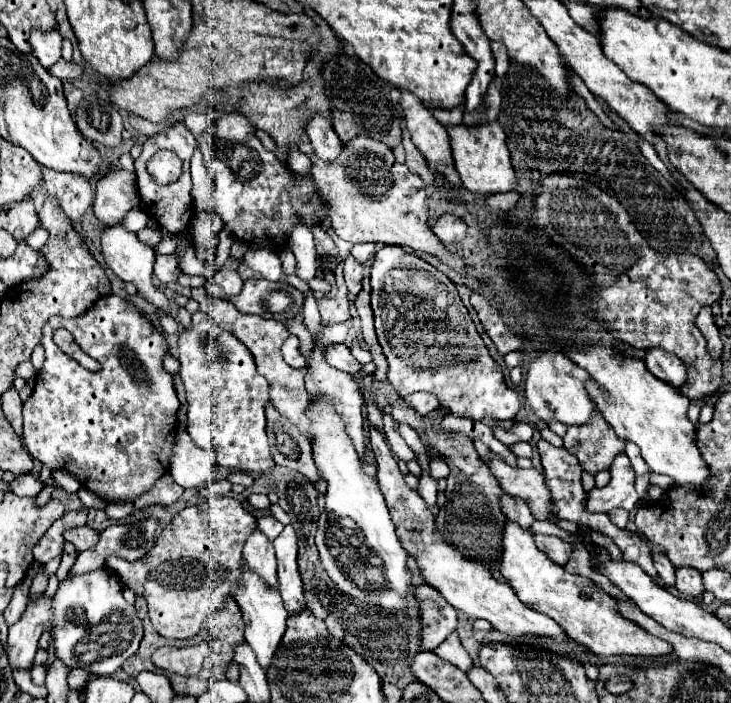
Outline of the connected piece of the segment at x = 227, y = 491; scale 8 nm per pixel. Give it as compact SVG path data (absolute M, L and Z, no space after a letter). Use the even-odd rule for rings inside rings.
M223 479L223 481L213 481L213 483L209 483L207 487L199 489L197 495L199 495L199 497L207 497L207 499L223 497L223 495L231 495L231 483L229 483L227 479Z

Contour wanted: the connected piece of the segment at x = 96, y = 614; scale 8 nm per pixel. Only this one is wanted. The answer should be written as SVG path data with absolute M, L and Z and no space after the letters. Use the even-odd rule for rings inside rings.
M101 567L101 569L89 571L87 575L69 573L59 583L57 593L55 593L53 599L47 599L45 595L39 595L35 601L31 601L31 597L27 599L27 608L21 619L15 625L9 627L7 655L9 655L11 667L21 667L21 669L31 667L31 661L35 657L38 649L37 643L43 631L49 631L49 635L53 639L53 647L55 647L55 657L61 659L69 669L83 667L83 669L91 671L93 675L111 675L123 665L125 659L129 659L137 651L139 641L143 637L143 623L137 617L135 607L123 599L121 579L113 571Z

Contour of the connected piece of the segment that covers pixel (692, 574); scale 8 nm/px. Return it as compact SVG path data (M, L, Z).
M679 567L675 571L675 587L681 593L693 595L693 597L701 597L703 595L703 583L701 583L701 573L693 567Z

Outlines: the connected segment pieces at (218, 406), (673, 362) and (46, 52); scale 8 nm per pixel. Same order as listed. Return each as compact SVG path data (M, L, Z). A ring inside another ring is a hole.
M195 311L191 315L191 327L179 331L179 361L181 361L181 379L185 385L185 395L189 401L189 421L187 421L187 433L191 435L193 443L209 449L217 457L217 465L233 469L233 471L271 471L275 467L267 431L265 431L265 403L269 401L269 385L267 381L257 373L255 359L251 351L229 331L223 331L213 323L213 319L203 313Z
M647 349L645 355L645 367L661 381L673 385L673 387L681 387L685 383L685 365L671 353L663 351L663 349Z
M57 29L53 31L31 31L29 39L33 47L33 55L47 69L61 59L61 35Z

